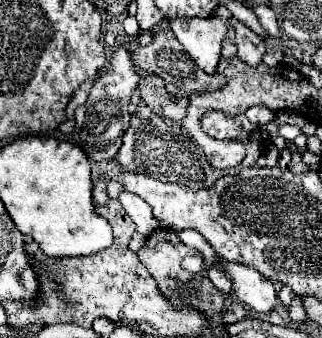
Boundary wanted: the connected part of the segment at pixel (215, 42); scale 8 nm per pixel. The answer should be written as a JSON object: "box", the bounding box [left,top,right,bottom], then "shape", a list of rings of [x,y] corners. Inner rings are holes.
{"box":[169,18,229,74],"shape":[[[173,18],[169,28],[183,44],[185,52],[197,62],[199,68],[213,74],[221,56],[221,44],[229,30],[227,22],[219,18]]]}

